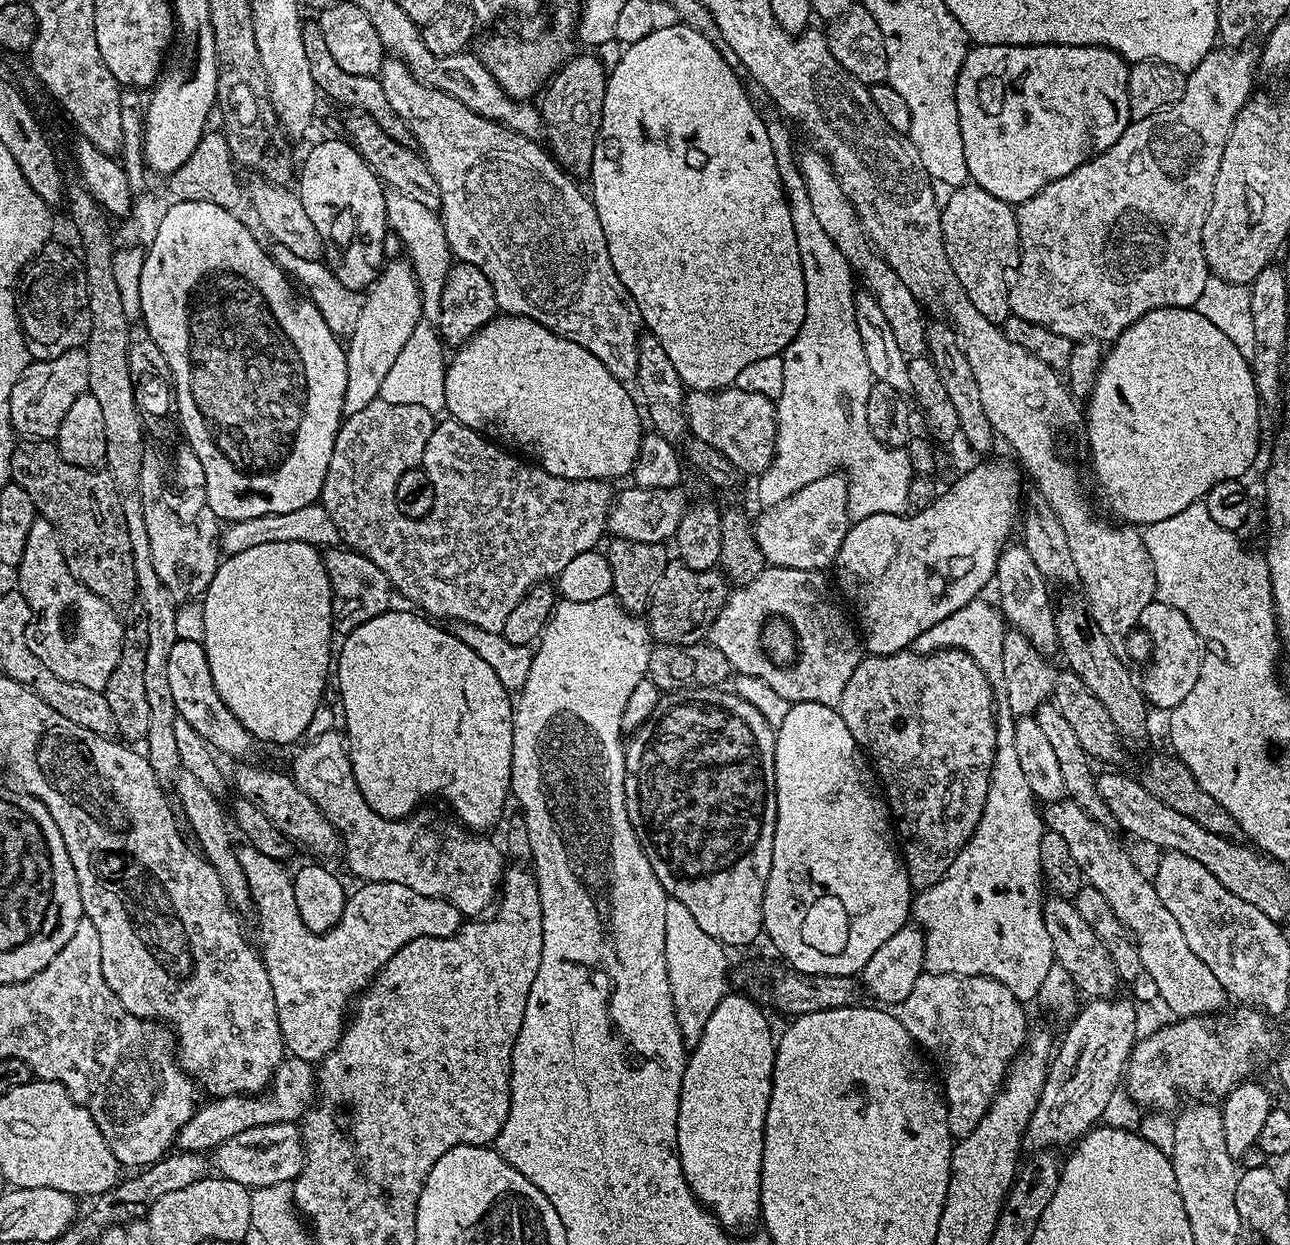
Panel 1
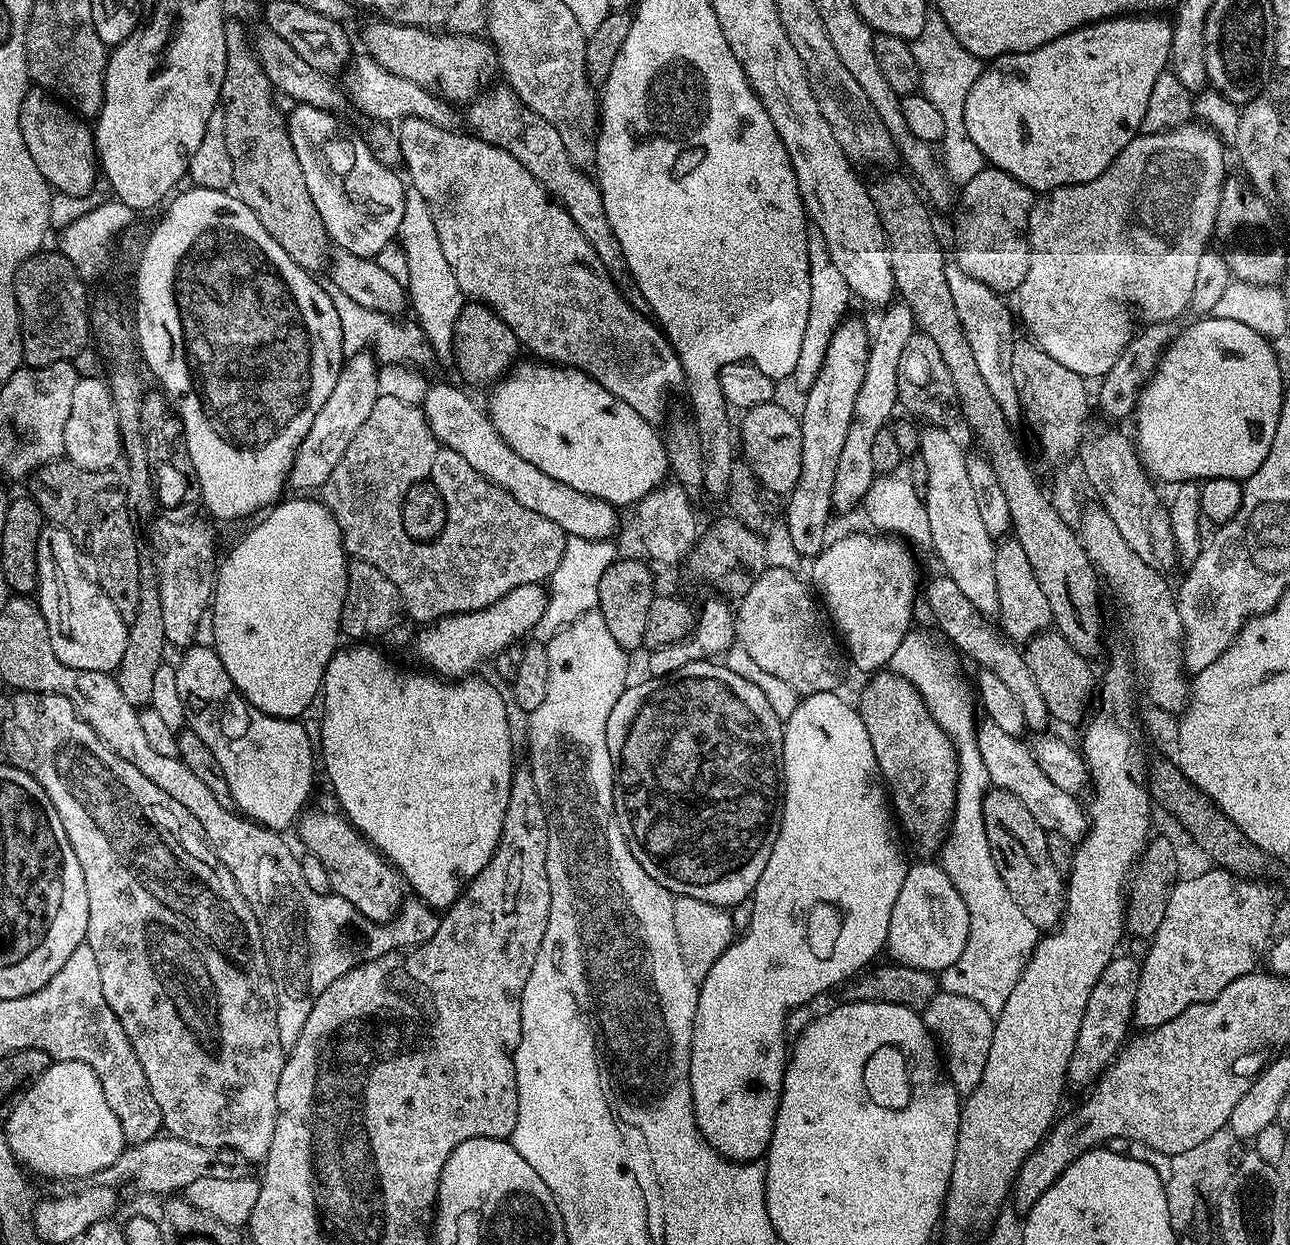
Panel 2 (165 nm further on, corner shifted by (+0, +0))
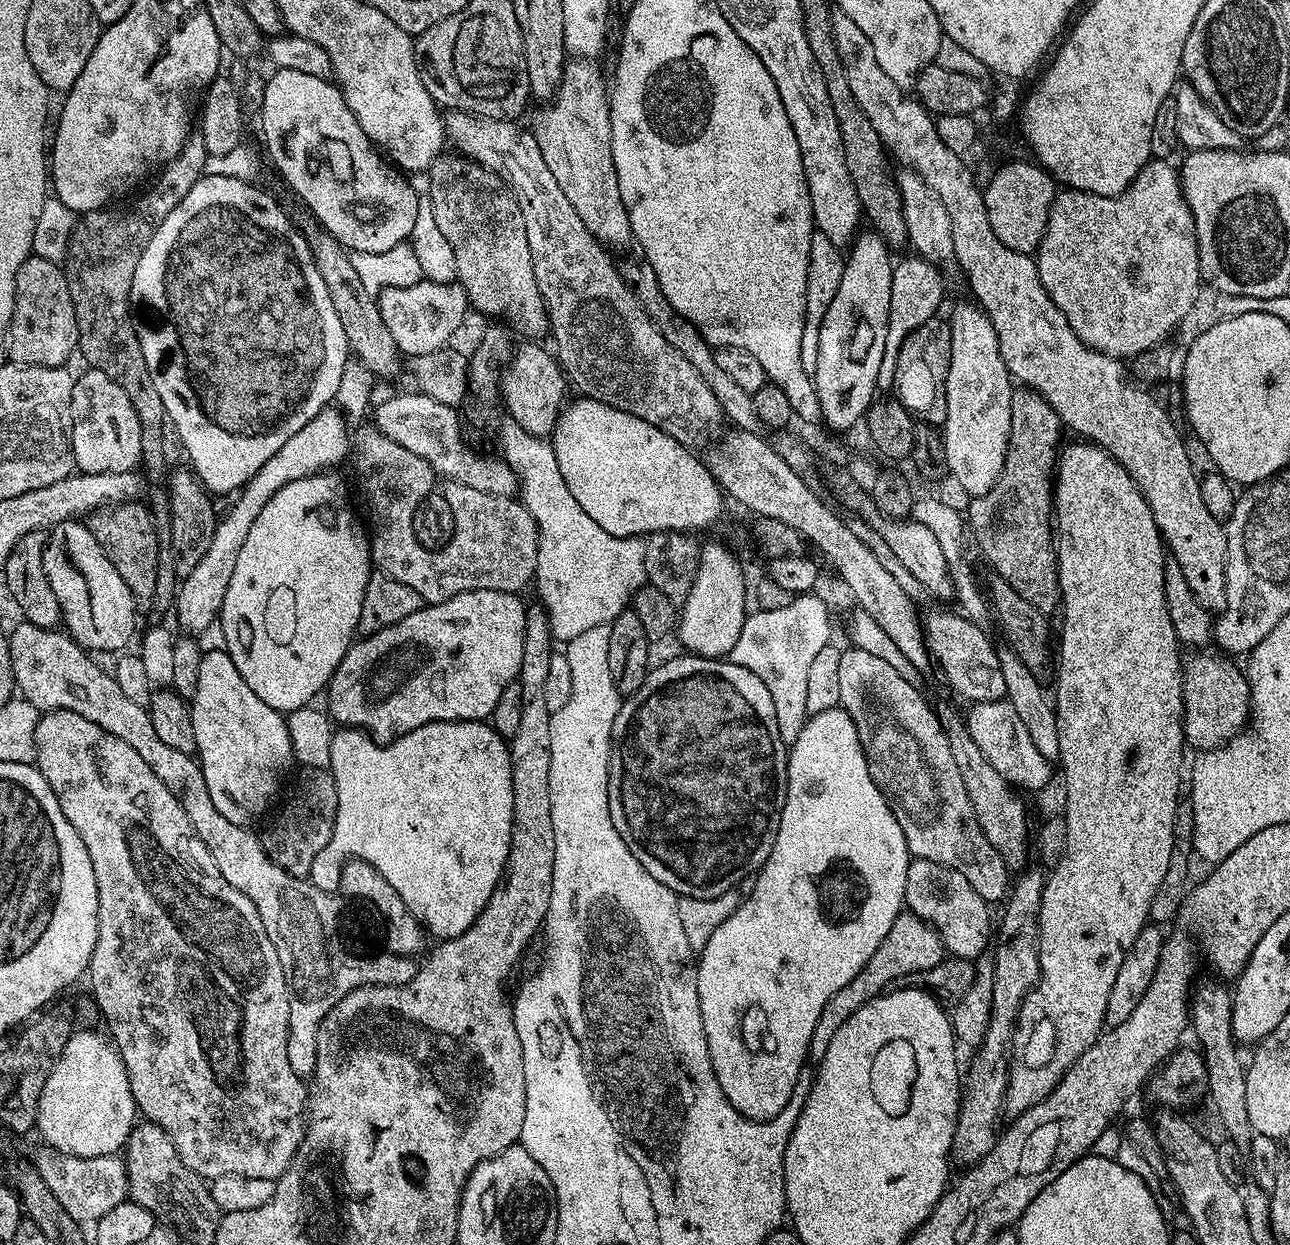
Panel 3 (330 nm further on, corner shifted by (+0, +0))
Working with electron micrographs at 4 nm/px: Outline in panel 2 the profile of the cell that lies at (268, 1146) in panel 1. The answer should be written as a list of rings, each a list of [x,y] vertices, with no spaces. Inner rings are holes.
[[[158,1134],[153,1140],[148,1140],[144,1144],[133,1144],[131,1146],[125,1147],[124,1153],[120,1155],[116,1161],[113,1162],[105,1172],[101,1172],[98,1180],[101,1185],[107,1186],[121,1186],[120,1184],[133,1184],[140,1192],[168,1192],[164,1194],[172,1194],[175,1190],[182,1190],[186,1186],[190,1186],[190,1182],[194,1182],[198,1178],[242,1178],[243,1176],[249,1175],[250,1169],[249,1165],[245,1161],[241,1160],[231,1148],[206,1148],[204,1146],[194,1146],[194,1142],[186,1142],[185,1140],[180,1140],[177,1136],[169,1136],[167,1134]]]

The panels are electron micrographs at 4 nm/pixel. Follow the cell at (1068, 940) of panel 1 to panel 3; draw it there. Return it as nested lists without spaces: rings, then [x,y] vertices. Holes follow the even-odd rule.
[[[946,702],[935,705],[936,715],[940,725],[947,734],[947,742],[950,743],[951,754],[957,763],[962,782],[965,783],[966,792],[974,806],[975,818],[978,819],[979,828],[986,835],[987,841],[997,850],[1005,862],[1009,871],[1021,871],[1026,865],[1028,852],[1028,816],[1020,795],[1013,785],[1002,778],[998,770],[990,762],[970,737],[969,728],[965,717]]]

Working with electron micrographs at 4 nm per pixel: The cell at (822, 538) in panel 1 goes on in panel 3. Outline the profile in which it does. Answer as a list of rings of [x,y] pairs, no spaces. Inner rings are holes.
[[[912,254],[909,260],[895,261],[890,286],[890,318],[886,326],[886,350],[882,350],[882,367],[878,369],[877,389],[892,388],[898,350],[902,350],[902,342],[906,342],[909,334],[918,330],[922,322],[926,322],[941,311],[939,308],[944,300],[944,280],[936,268],[939,267],[933,261],[925,260],[916,254]]]

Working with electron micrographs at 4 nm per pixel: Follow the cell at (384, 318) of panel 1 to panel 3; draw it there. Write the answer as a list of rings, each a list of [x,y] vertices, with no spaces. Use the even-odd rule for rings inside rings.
[[[335,407],[324,408],[274,458],[267,460],[250,478],[243,488],[239,489],[236,501],[228,513],[223,513],[222,519],[214,530],[214,539],[206,550],[206,558],[198,562],[198,566],[188,576],[179,581],[178,591],[174,597],[174,613],[176,620],[185,628],[185,633],[199,634],[210,625],[210,622],[220,619],[222,602],[226,598],[226,590],[230,587],[230,577],[234,574],[234,566],[238,562],[238,550],[242,550],[242,542],[246,542],[246,534],[250,534],[250,526],[258,514],[262,514],[262,506],[282,490],[282,486],[290,486],[290,482],[298,482],[298,478],[316,476],[319,472],[335,469],[335,464],[344,460],[344,455],[350,452],[350,432],[348,434],[349,421],[343,412]]]

